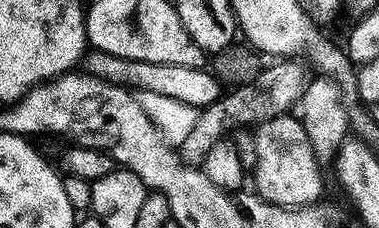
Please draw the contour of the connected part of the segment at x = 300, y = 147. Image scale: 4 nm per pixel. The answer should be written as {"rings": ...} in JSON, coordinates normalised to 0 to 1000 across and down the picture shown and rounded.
{"rings":[[[781,504],[726,513],[673,553],[670,579],[681,662],[670,754],[675,860],[715,899],[744,899],[755,917],[831,904],[855,829],[855,776],[834,711],[839,658],[818,627],[799,526]]]}

